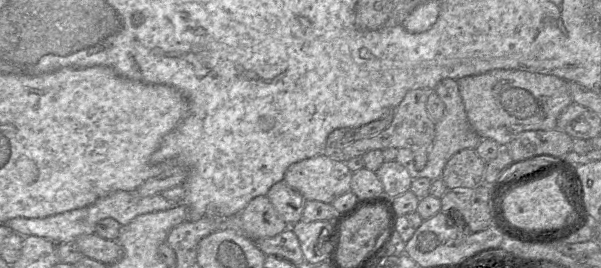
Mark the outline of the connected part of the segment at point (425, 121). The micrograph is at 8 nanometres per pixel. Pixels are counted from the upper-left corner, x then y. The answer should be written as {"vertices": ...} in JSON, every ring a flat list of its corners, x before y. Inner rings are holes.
{"vertices":[[426,88,409,90,400,104,393,110,393,119,389,126,379,134,368,138,356,139,342,148,327,145,321,154,346,162,355,156,363,156,366,152,373,149,383,150,390,147,397,149,407,148,414,152,416,168,422,170,427,163,428,153,435,137,435,122,430,118,426,109,428,96,432,92,434,92,434,90]]}

